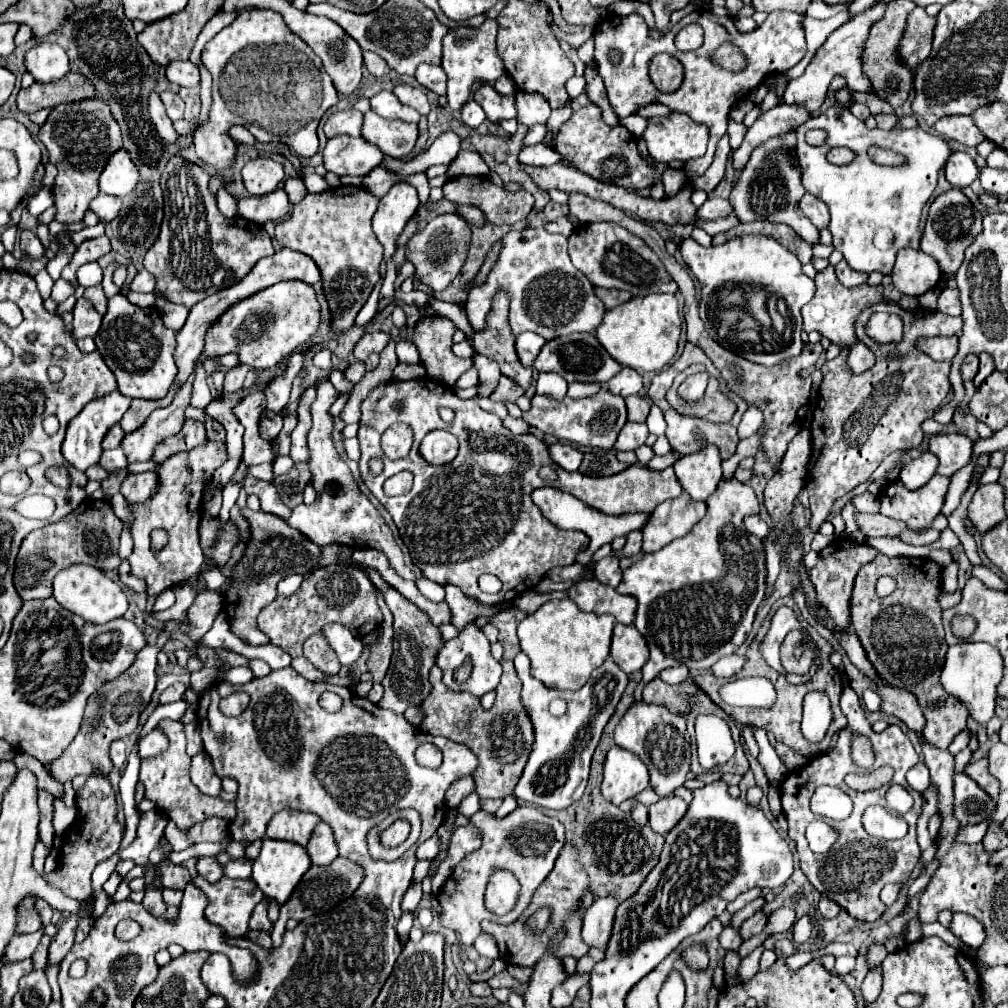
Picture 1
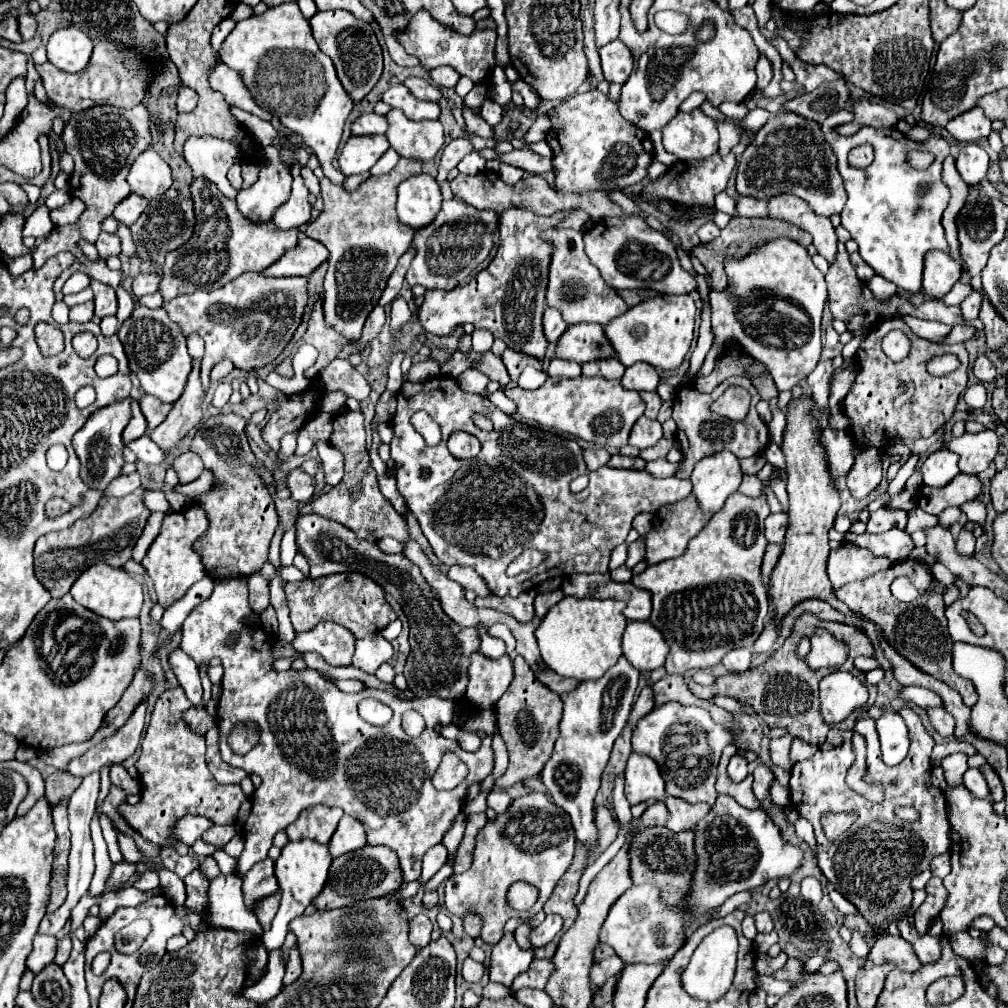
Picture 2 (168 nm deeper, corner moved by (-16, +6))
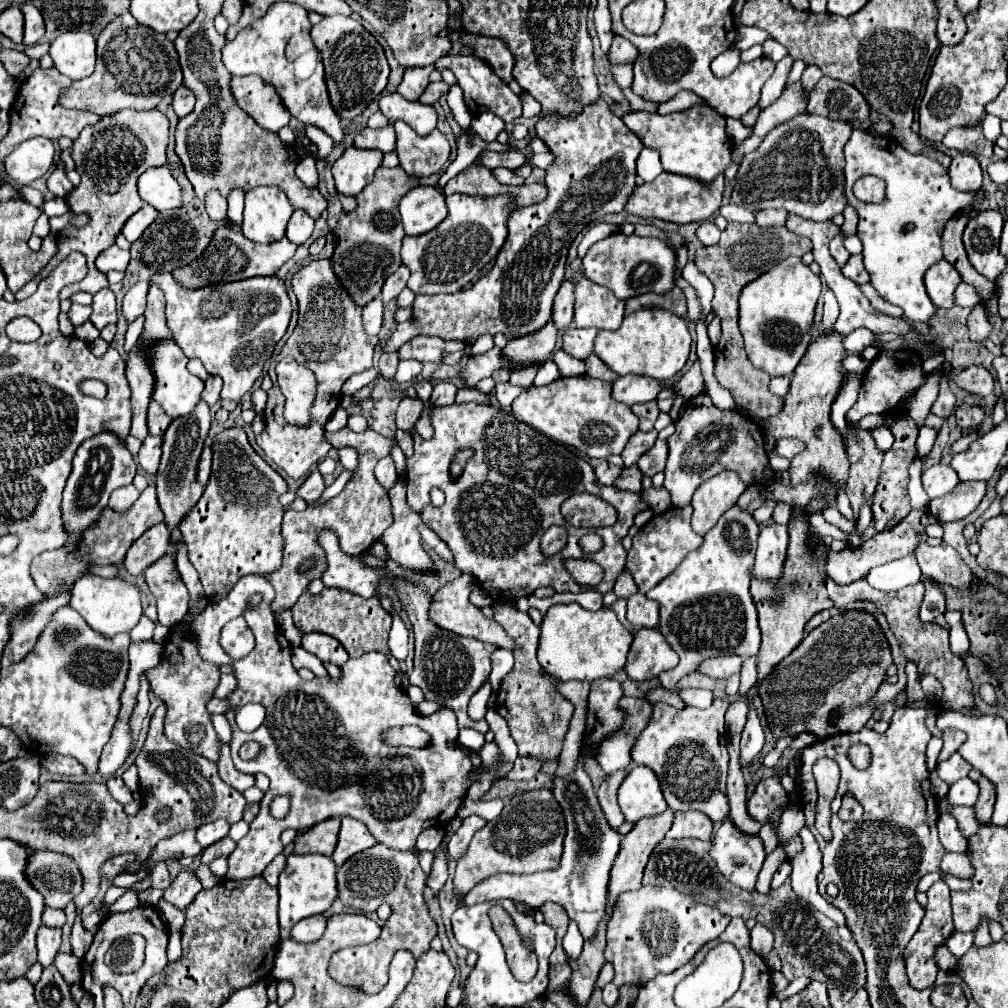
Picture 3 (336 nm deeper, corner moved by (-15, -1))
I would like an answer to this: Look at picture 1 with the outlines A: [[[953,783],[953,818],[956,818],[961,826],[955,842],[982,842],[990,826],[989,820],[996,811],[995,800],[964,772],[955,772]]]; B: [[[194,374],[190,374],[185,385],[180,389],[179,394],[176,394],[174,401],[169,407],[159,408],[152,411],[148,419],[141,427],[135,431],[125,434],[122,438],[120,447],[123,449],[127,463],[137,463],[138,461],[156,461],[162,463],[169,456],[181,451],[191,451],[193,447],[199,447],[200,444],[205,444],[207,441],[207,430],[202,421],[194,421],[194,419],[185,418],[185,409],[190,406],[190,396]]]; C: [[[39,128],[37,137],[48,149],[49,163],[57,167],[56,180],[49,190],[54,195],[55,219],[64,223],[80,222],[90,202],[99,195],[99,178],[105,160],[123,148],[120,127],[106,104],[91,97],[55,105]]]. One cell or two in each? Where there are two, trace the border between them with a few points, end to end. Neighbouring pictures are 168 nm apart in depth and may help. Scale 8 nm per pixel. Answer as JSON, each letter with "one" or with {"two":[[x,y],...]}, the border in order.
{"A":{"two":[[988,821],[984,820],[978,824],[961,827]]},"B":{"two":[[185,418],[178,431],[155,445],[151,458]]},"C":"one"}

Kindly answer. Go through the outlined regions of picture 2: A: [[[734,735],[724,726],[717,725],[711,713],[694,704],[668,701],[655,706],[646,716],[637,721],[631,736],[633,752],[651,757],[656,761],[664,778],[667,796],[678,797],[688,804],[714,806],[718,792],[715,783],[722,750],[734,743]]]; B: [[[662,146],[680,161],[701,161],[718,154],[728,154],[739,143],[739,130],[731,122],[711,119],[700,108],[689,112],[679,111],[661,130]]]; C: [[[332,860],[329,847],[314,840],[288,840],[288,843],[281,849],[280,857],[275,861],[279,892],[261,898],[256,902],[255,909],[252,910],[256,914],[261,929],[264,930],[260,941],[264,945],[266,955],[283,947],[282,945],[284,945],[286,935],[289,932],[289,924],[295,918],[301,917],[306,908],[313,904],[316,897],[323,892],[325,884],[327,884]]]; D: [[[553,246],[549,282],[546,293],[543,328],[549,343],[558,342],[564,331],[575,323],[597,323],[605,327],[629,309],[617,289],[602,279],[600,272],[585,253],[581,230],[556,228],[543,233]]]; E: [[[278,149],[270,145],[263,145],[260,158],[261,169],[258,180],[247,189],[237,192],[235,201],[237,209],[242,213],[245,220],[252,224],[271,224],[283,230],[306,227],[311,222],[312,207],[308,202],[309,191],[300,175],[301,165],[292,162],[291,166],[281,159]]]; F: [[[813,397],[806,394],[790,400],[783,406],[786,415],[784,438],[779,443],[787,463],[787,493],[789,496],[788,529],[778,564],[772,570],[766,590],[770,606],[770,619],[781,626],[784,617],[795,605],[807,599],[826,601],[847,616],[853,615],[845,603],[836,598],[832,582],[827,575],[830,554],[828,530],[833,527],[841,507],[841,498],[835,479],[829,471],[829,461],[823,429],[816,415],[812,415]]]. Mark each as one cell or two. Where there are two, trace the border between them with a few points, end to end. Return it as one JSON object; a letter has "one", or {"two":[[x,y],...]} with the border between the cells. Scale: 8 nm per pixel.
{"A":"one","B":{"two":[[718,122],[716,124],[718,129],[717,152]]},"C":{"two":[[279,891],[280,899],[276,914],[268,928],[264,931]]},"D":{"two":[[545,306],[554,306],[568,326]]},"E":{"two":[[291,166],[292,181],[290,195],[274,212],[272,216],[273,221]]},"F":"one"}

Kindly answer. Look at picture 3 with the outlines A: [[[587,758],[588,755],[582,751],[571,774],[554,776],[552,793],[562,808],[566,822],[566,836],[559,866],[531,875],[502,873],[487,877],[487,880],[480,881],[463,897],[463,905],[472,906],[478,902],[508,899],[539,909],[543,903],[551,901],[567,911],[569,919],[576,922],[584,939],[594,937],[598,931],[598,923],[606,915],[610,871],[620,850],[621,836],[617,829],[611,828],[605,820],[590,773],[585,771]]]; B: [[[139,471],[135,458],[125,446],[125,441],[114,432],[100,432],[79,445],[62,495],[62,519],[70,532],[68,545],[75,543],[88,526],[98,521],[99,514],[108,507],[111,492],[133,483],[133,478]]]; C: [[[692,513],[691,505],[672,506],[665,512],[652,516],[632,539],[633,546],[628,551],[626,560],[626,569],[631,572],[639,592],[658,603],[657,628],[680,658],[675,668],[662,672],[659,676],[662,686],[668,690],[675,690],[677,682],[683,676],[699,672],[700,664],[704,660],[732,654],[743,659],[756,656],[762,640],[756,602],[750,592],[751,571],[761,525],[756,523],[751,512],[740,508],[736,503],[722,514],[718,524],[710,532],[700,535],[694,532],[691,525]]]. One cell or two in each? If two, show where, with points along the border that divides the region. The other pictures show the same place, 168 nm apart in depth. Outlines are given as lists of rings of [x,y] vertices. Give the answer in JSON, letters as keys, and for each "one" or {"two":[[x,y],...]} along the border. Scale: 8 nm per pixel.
{"A":"one","B":"one","C":{"two":[[704,535],[700,546],[691,551],[647,594]]}}

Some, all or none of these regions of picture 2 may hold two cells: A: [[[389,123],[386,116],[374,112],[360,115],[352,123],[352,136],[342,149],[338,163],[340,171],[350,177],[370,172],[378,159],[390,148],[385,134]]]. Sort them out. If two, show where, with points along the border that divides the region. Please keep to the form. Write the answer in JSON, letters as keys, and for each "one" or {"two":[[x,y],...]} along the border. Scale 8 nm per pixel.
{"A":{"two":[[384,135],[368,135],[352,136]]}}

